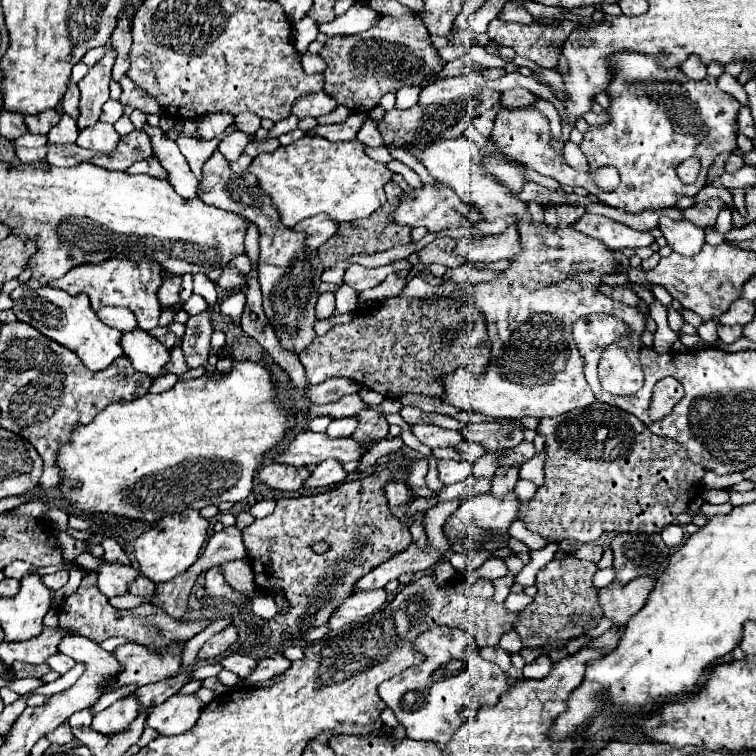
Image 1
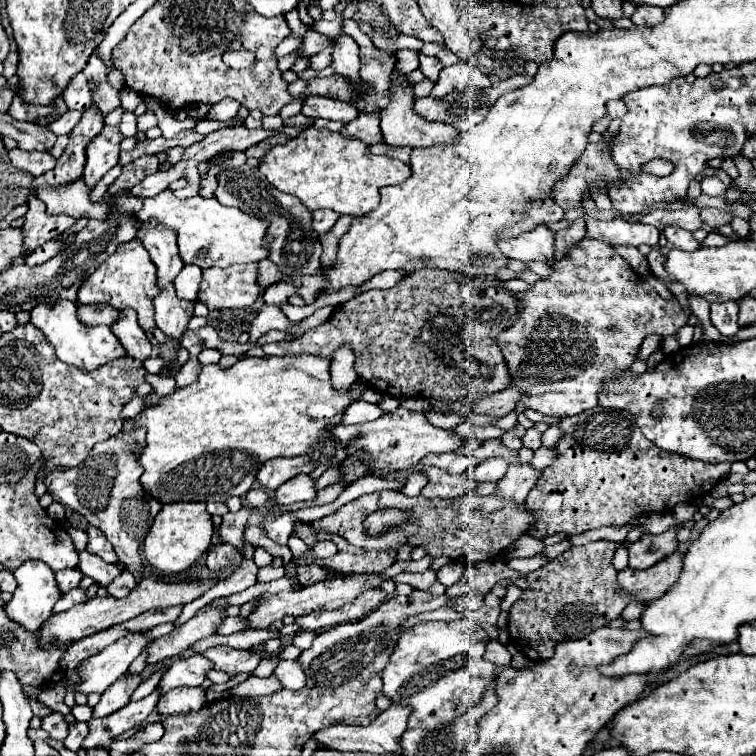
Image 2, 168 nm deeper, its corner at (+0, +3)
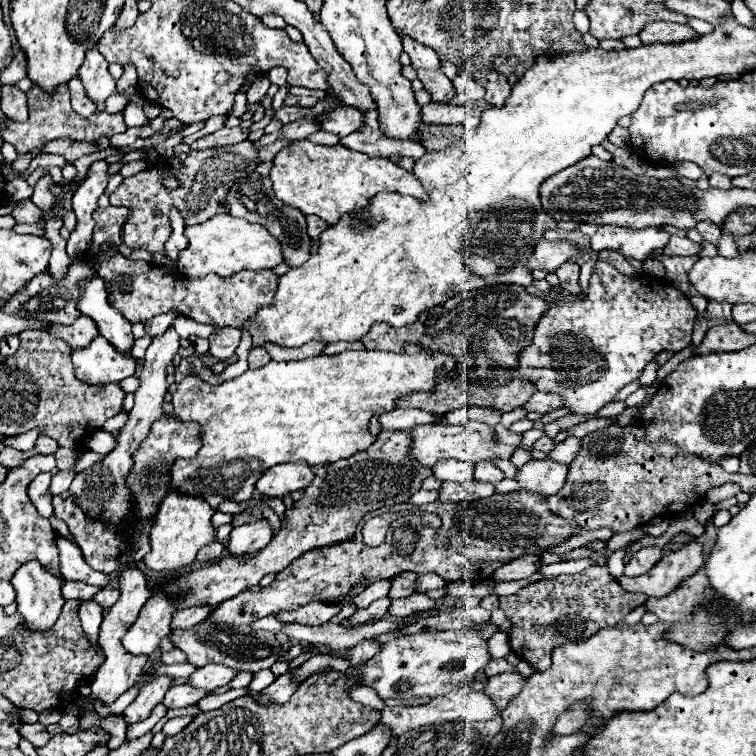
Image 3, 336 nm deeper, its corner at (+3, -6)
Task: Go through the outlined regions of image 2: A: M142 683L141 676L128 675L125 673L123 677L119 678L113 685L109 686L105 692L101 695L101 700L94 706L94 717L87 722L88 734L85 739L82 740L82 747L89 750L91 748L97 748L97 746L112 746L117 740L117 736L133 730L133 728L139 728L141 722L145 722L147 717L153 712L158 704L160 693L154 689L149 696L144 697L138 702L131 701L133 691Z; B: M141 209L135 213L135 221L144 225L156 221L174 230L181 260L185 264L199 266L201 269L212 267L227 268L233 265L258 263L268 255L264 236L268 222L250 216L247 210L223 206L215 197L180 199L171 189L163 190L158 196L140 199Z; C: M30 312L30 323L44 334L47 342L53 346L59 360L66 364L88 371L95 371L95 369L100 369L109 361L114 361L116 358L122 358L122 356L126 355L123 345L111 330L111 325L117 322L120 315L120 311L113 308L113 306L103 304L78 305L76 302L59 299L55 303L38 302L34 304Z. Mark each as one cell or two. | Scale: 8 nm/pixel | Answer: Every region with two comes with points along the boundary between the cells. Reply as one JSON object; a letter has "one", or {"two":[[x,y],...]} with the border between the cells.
{"A":{"two":[[130,701],[104,717],[94,717]]},"B":"one","C":{"two":[[78,305],[76,314],[84,324],[101,324],[110,327]]}}

